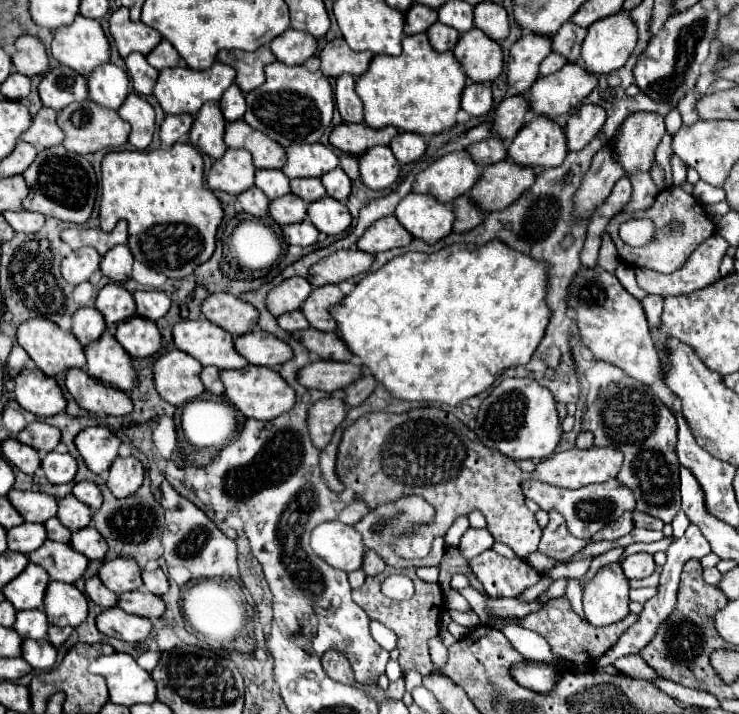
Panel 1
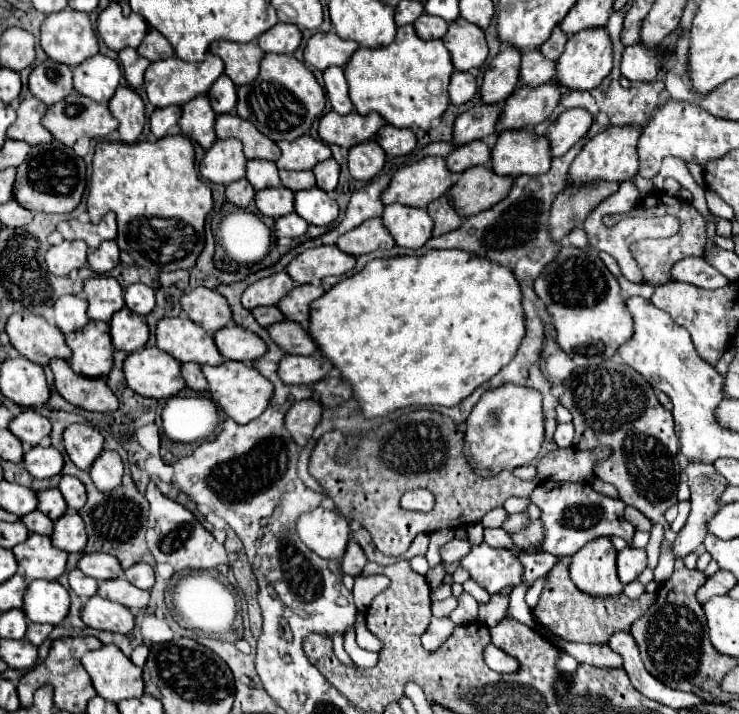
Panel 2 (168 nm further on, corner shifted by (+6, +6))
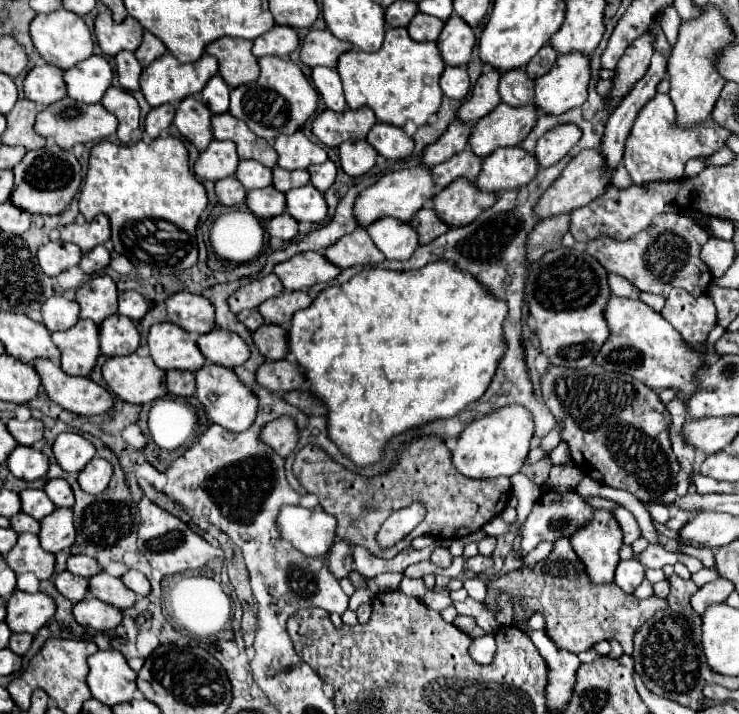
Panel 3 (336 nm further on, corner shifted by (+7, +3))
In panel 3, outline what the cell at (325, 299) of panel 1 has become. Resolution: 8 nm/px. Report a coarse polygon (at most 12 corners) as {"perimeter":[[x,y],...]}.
{"perimeter":[[283,292],[263,302],[269,324],[289,330],[293,314],[313,300],[307,292]]}

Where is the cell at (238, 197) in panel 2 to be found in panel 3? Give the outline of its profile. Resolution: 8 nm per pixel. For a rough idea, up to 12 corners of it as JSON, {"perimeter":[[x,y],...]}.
{"perimeter":[[235,176],[215,184],[221,204],[237,206],[245,202],[245,188]]}

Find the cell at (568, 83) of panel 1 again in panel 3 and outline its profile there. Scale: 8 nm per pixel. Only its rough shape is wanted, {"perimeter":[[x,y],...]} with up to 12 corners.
{"perimeter":[[501,102],[473,126],[469,146],[481,158],[517,146],[539,110]]}

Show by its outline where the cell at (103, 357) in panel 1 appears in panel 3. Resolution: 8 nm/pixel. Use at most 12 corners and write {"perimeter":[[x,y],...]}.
{"perimeter":[[79,320],[55,332],[61,368],[89,376],[101,354],[99,328]]}

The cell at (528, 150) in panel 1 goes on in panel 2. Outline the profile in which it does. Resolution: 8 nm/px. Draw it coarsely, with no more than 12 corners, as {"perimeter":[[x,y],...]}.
{"perimeter":[[528,129],[504,131],[492,147],[498,175],[542,175],[550,143]]}

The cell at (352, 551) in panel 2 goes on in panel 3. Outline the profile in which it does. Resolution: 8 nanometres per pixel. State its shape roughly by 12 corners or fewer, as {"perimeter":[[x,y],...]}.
{"perimeter":[[337,538],[329,568],[337,578],[353,572],[351,546]]}

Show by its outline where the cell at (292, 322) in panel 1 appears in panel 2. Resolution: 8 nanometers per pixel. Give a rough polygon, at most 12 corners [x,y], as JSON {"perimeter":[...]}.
{"perimeter":[[256,307],[252,315],[262,327],[284,319],[278,307]]}

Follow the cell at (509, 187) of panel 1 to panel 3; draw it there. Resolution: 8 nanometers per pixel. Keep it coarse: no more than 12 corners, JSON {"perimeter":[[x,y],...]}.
{"perimeter":[[459,178],[435,194],[433,208],[445,224],[473,222],[493,206],[483,192]]}

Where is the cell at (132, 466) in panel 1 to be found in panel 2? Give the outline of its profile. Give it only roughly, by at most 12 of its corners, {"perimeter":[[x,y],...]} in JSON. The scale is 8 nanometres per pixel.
{"perimeter":[[102,451],[90,467],[100,491],[122,483],[124,465],[118,453]]}

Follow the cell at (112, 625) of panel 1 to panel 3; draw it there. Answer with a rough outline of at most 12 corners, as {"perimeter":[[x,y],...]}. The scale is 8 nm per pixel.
{"perimeter":[[85,598],[73,606],[81,626],[115,630],[123,620],[121,610]]}

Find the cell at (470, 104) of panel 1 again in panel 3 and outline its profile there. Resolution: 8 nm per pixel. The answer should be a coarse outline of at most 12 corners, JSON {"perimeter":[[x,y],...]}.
{"perimeter":[[447,66],[441,90],[447,98],[465,100],[469,76],[465,68]]}

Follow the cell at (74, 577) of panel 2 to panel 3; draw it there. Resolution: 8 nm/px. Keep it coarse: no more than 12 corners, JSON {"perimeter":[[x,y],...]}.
{"perimeter":[[67,572],[55,578],[55,586],[73,604],[87,598],[87,580]]}

